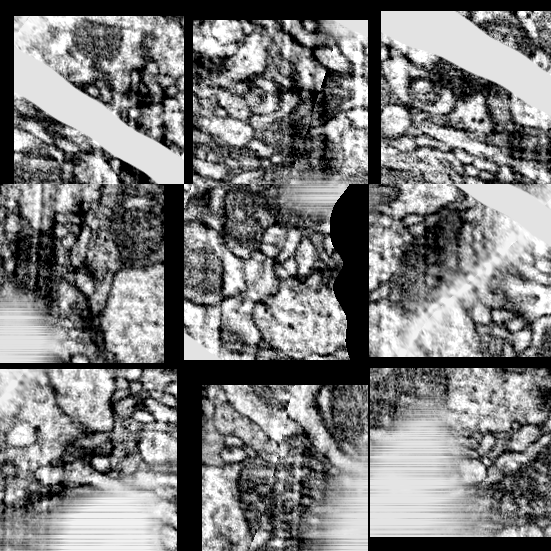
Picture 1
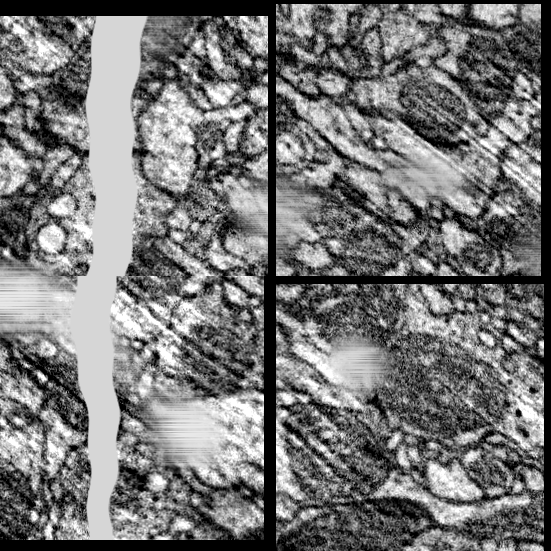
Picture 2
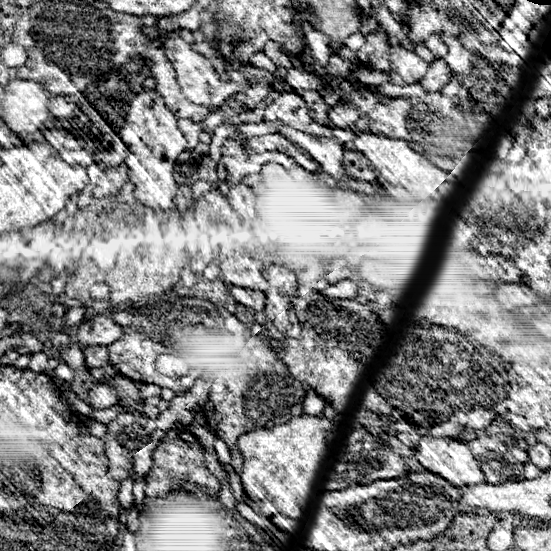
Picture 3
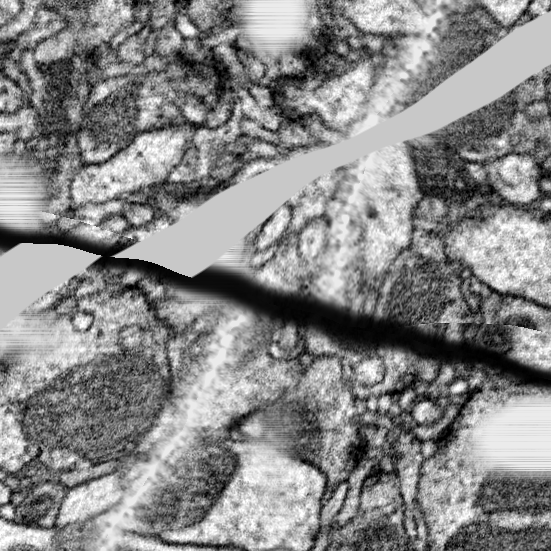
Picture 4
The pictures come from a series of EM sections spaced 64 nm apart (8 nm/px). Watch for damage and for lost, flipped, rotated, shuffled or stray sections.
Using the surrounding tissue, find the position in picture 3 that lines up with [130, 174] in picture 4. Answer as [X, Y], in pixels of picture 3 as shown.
[415, 177]

